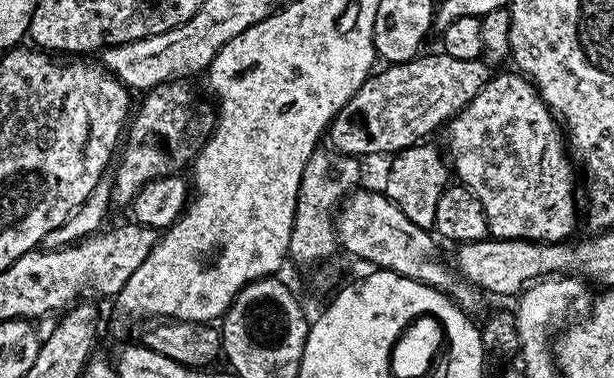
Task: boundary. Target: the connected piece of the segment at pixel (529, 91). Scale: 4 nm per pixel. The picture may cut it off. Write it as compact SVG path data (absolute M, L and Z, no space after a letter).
M519 73L511 74L493 74L478 97L474 97L470 105L463 107L446 124L450 167L455 178L457 175L460 178L457 180L472 191L478 201L482 201L491 238L559 243L571 236L568 234L576 223L576 207L572 204L572 167L568 164L566 135L557 116L545 105L536 84Z

